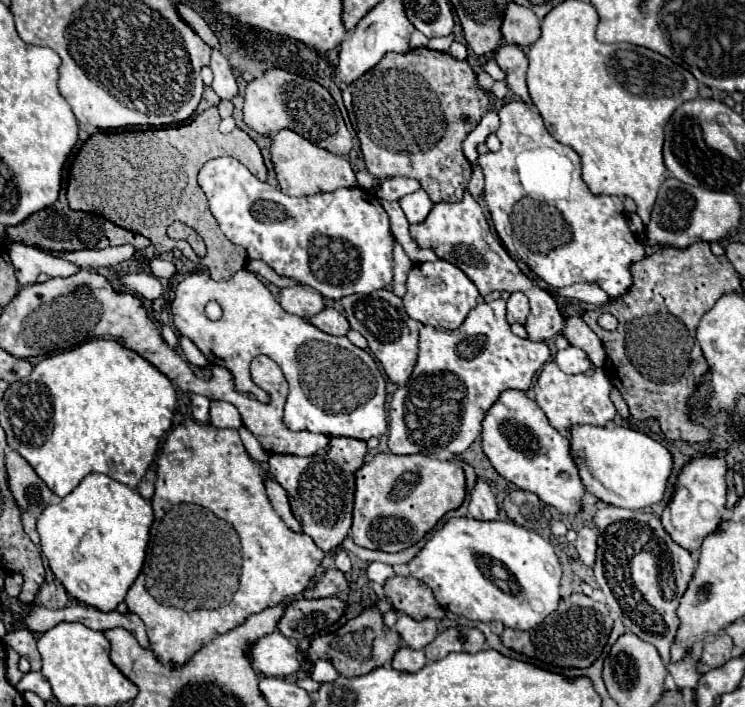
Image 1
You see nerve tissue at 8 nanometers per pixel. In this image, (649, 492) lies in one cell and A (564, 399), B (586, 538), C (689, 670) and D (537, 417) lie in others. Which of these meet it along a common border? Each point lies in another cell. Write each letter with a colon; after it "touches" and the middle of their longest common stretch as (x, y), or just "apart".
A: touches (589, 423)
B: apart
C: touches (625, 508)
D: touches (570, 449)

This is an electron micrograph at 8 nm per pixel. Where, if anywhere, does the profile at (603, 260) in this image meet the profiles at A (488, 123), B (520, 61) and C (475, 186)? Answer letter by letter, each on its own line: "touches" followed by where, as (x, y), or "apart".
A: touches (499, 121)
B: touches (522, 100)
C: touches (483, 178)

